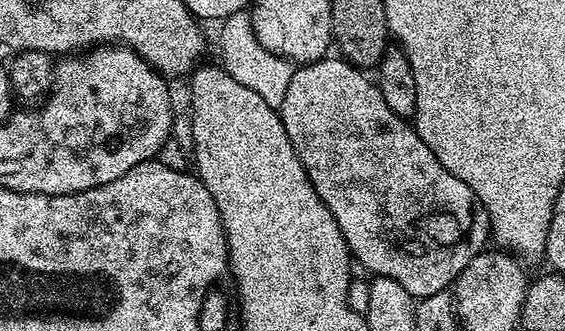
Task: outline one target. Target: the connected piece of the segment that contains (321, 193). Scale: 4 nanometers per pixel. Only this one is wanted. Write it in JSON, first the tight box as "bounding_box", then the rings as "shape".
{"bounding_box":[280,57,492,301],"shape":[[[323,57],[317,59],[315,63],[304,63],[291,70],[288,89],[284,89],[284,101],[280,108],[282,124],[288,133],[288,141],[292,141],[320,201],[324,201],[324,205],[328,205],[332,217],[336,217],[336,225],[340,225],[340,233],[344,233],[344,241],[348,245],[351,256],[357,262],[359,259],[371,271],[371,276],[386,276],[393,281],[398,281],[415,301],[432,297],[432,293],[447,290],[464,267],[472,261],[472,257],[487,250],[488,240],[492,235],[488,213],[482,202],[476,197],[476,193],[472,193],[472,189],[468,189],[468,185],[464,185],[464,181],[460,181],[460,177],[448,173],[448,169],[444,169],[440,165],[436,153],[432,153],[432,149],[428,149],[428,145],[424,145],[424,141],[418,136],[418,132],[414,130],[413,126],[388,107],[384,97],[381,96],[377,82],[365,70],[355,67],[342,57],[330,58]]]}

